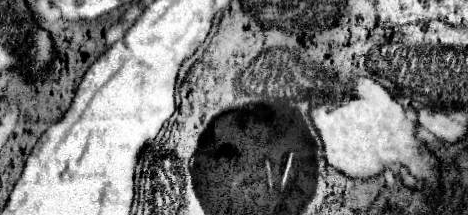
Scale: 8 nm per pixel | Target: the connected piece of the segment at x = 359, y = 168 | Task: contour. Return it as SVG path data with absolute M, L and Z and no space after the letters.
M354 77L350 91L340 101L328 101L322 105L316 105L312 111L312 125L316 127L322 145L324 145L324 157L328 165L336 167L348 177L356 179L370 179L384 171L384 167L390 167L396 175L402 177L404 185L410 189L424 189L428 195L438 187L438 161L430 151L420 143L420 139L414 133L416 123L406 119L404 107L374 79L370 77Z

